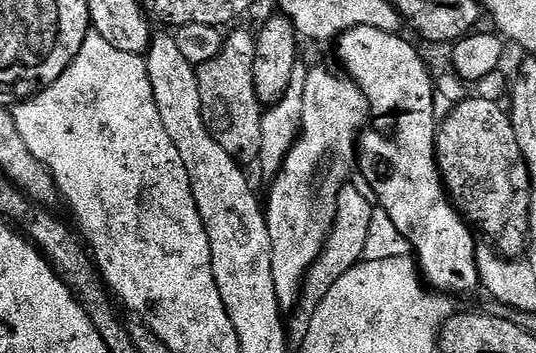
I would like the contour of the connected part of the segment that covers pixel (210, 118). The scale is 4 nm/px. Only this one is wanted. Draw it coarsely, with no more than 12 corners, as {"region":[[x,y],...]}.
{"region":[[235,32],[196,66],[209,134],[242,166],[260,160],[256,38]]}

